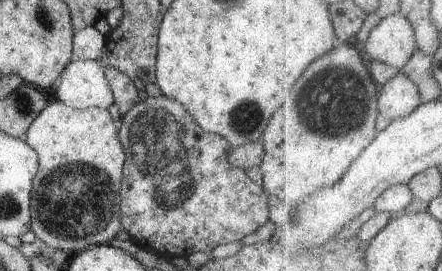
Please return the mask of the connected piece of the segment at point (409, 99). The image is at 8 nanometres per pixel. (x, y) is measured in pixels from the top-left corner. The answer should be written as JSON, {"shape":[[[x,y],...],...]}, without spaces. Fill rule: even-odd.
{"shape":[[[403,71],[383,87],[380,95],[381,115],[401,119],[412,115],[423,105],[421,88]]]}

